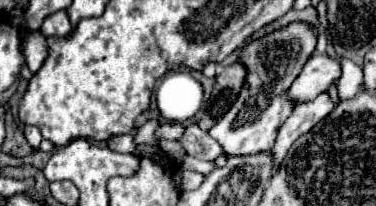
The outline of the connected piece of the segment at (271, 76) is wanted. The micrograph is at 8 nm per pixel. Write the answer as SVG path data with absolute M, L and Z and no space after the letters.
M293 21L283 29L277 29L261 39L249 41L241 51L237 61L247 69L247 79L243 81L243 91L239 91L237 101L231 105L227 115L223 115L209 135L219 141L227 155L257 155L269 151L275 143L279 127L291 115L297 105L287 97L291 83L297 79L299 71L311 59L317 47L317 29L303 21Z

